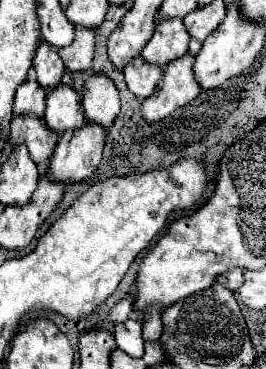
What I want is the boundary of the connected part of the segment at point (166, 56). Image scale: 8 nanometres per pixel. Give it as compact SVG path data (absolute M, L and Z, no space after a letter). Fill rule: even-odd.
M180 18L160 22L154 30L152 40L144 46L142 58L154 66L166 66L176 58L182 58L188 52L190 34L186 32Z

